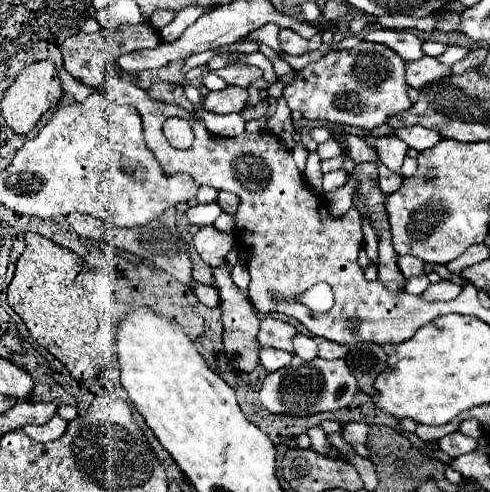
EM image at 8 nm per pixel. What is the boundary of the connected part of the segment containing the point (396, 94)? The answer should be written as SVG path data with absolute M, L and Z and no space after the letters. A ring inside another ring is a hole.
M363 41L349 51L329 51L315 63L299 71L293 85L283 89L291 111L301 111L305 119L325 119L357 129L373 129L385 123L385 117L409 109L405 85L405 61L385 45Z

